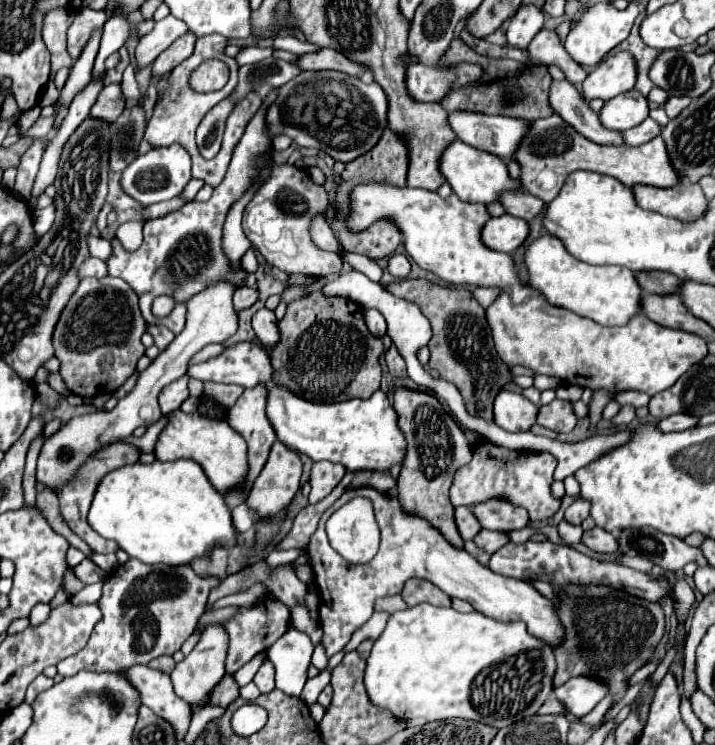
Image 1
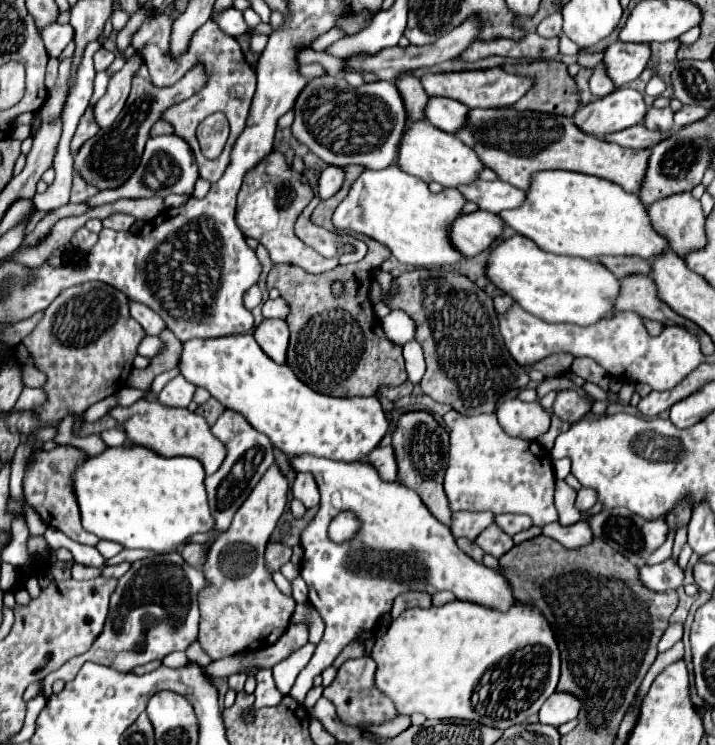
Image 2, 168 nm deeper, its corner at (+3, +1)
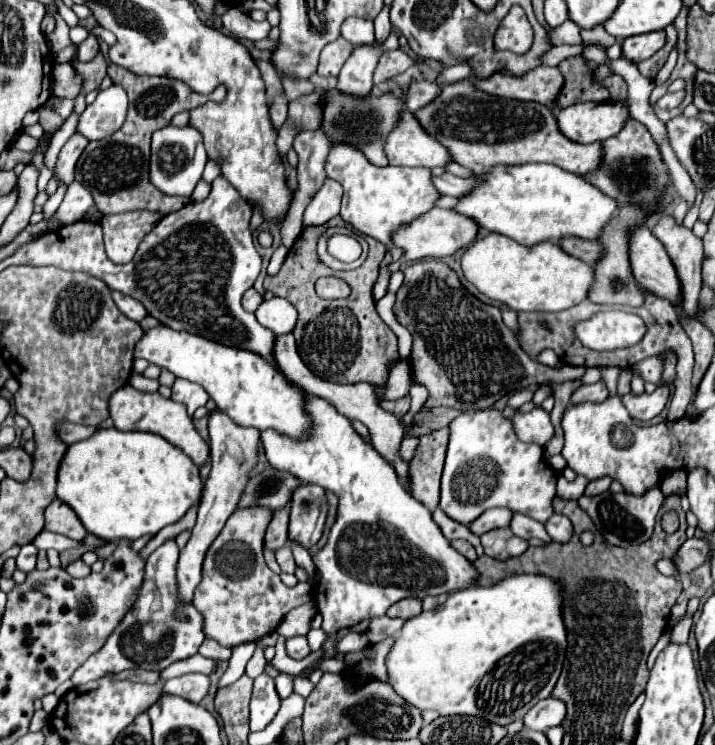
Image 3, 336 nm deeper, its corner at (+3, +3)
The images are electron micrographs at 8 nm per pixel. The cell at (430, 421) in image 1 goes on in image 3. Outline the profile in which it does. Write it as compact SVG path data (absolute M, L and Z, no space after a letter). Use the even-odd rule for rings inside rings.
M449 429L431 431L419 439L415 457L411 459L411 495L419 499L429 511L439 505L439 479L443 471Z

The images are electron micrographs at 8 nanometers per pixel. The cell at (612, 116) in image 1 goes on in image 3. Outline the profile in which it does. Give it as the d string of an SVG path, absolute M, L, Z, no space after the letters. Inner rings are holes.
M623 101L607 103L577 103L565 109L559 109L555 115L559 131L575 143L595 143L615 137L625 119L629 117Z

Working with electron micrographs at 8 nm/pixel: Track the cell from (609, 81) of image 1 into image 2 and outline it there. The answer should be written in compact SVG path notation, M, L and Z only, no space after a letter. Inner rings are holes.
M613 43L605 55L603 65L607 77L613 81L615 87L623 87L637 79L641 71L649 63L649 45L647 43Z

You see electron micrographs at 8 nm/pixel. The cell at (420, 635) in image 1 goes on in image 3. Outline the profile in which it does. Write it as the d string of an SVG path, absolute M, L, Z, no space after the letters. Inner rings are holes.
M511 575L505 577L503 581L489 585L489 587L467 587L461 591L455 591L447 597L447 601L443 605L439 605L433 611L425 611L419 613L417 617L405 621L403 629L397 633L395 637L395 645L391 647L385 665L389 671L389 683L391 687L411 705L415 705L417 709L433 709L441 715L475 715L475 717L485 717L491 723L497 725L509 725L515 719L521 719L537 701L545 699L551 695L561 667L563 667L563 659L565 659L565 649L567 649L567 631L563 625L563 597L561 597L561 581L555 581L547 575Z

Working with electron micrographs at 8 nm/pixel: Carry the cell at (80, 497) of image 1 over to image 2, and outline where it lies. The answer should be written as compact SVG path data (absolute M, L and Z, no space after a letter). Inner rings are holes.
M59 445L53 451L41 451L29 459L25 479L23 479L23 489L25 489L27 503L41 515L41 519L49 527L63 531L67 537L71 537L77 543L95 547L99 543L99 537L83 531L79 503L75 499L75 489L73 489L73 475L77 467L85 463L85 459L87 459L87 453L73 445Z

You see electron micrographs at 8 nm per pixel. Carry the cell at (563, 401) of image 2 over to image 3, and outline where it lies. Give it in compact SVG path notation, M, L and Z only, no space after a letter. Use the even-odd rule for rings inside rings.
M597 381L593 385L581 385L573 397L571 397L571 403L585 403L585 401L591 401L591 403L601 403L609 397L609 391L607 391L607 385L605 381Z

